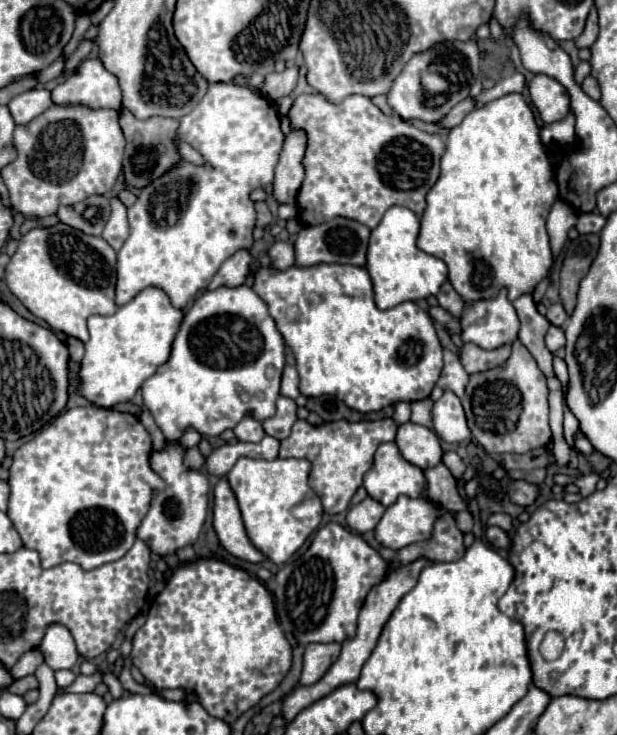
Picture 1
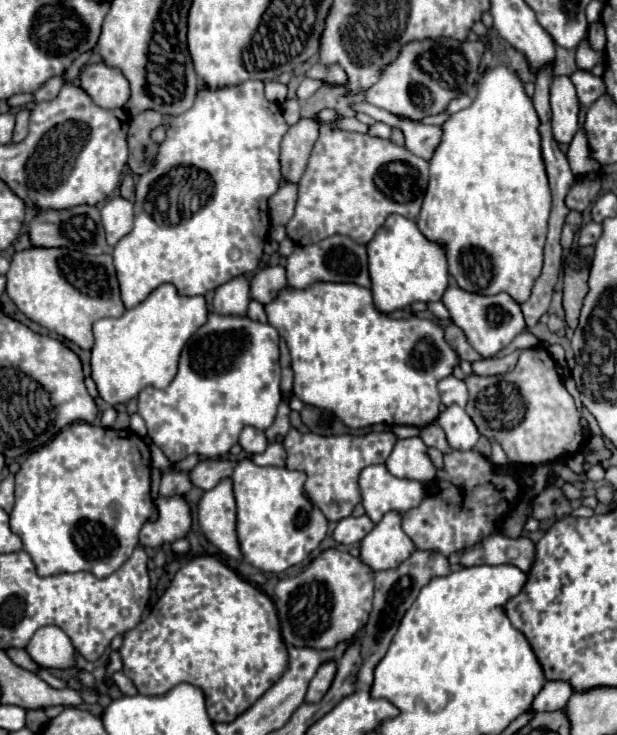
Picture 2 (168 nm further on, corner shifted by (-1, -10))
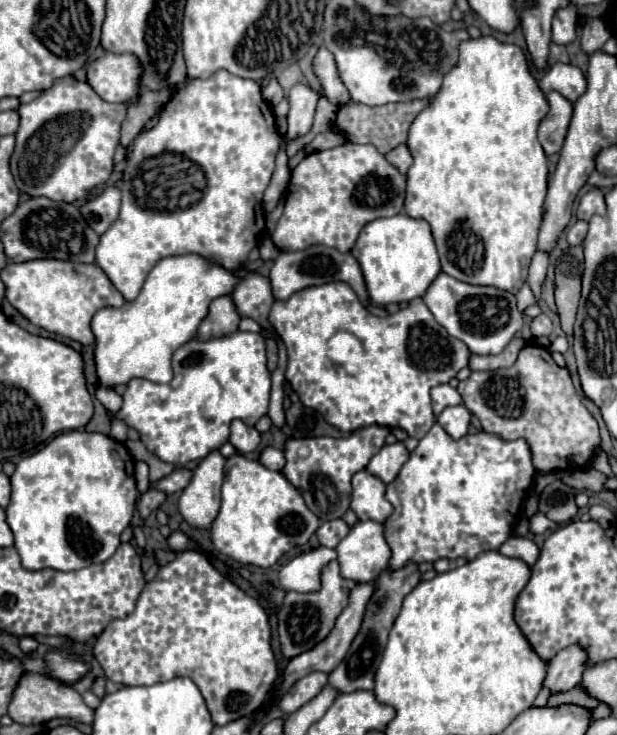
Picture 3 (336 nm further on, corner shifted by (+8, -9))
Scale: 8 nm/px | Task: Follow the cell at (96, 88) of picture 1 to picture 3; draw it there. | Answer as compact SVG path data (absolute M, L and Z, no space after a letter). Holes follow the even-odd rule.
M105 53L87 67L87 81L109 103L127 103L141 93L139 59L135 55Z

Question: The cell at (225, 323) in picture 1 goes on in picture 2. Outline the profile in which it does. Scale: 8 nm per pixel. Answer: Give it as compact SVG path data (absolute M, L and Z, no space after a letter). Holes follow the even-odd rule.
M212 310L208 312L208 322L200 326L186 342L178 364L178 374L170 386L164 390L146 388L138 394L138 414L146 420L148 436L168 460L180 462L188 454L222 458L238 442L238 434L246 424L258 430L272 426L278 404L282 401L279 340L276 328L270 324L250 320L248 316L224 316Z

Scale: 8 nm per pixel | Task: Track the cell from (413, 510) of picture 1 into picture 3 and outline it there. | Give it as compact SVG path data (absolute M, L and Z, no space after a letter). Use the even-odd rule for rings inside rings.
M375 521L355 523L335 551L341 575L357 583L373 581L391 557L391 549L383 537L383 525Z

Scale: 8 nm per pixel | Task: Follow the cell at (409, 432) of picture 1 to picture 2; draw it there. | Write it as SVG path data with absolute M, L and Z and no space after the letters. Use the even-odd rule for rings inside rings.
M420 436L398 440L386 460L386 466L396 478L418 480L422 484L428 484L436 478L436 466L432 464L428 446L422 442Z

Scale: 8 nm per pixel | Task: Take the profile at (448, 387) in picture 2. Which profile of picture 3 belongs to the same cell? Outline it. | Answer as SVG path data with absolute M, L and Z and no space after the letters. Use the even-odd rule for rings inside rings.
M437 385L437 387L431 389L431 403L433 403L433 413L439 415L445 407L459 405L461 395L451 385Z

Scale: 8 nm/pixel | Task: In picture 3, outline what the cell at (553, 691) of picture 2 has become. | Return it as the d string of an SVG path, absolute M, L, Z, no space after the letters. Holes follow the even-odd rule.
M579 645L565 647L549 661L545 687L549 687L551 693L569 691L581 683L585 667L587 667L587 651Z

